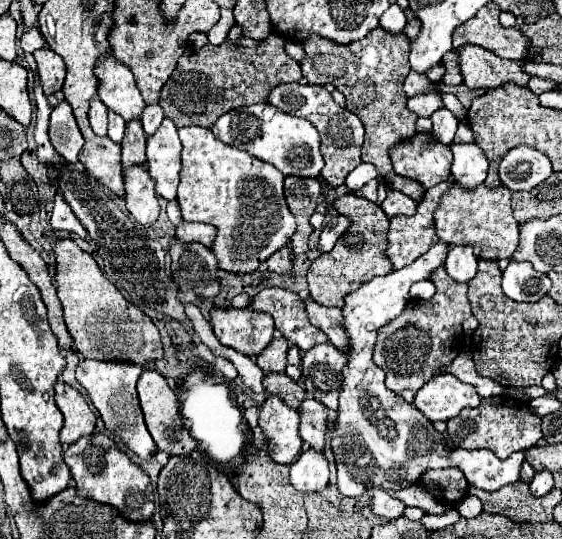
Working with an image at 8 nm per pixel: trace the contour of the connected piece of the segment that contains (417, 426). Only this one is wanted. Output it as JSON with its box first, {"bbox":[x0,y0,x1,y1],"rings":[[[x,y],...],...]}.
{"bbox":[331,244,523,496],"rings":[[[435,244],[413,264],[395,270],[387,276],[375,276],[365,282],[359,290],[345,296],[343,326],[351,340],[351,352],[347,366],[343,368],[343,388],[339,392],[339,418],[331,432],[331,448],[337,460],[337,486],[345,496],[359,496],[365,488],[379,486],[383,490],[409,488],[429,468],[457,466],[465,472],[471,486],[495,492],[507,484],[519,482],[523,452],[511,454],[507,460],[497,458],[491,450],[445,450],[441,434],[433,424],[413,406],[407,404],[399,394],[385,388],[385,372],[371,360],[375,332],[397,318],[409,304],[409,288],[419,280],[429,280],[433,270],[443,266],[447,260],[447,244]]]}

